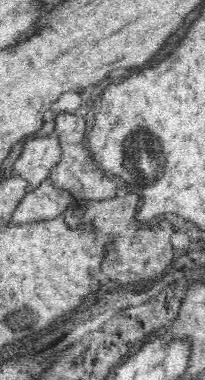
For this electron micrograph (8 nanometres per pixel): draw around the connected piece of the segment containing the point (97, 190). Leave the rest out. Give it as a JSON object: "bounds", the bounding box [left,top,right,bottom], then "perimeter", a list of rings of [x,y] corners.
{"bounds":[49,112,117,202],"perimeter":[[[77,112],[59,113],[55,120],[53,134],[61,142],[61,160],[51,169],[49,179],[56,188],[68,190],[74,202],[90,202],[115,197],[117,186],[113,180],[102,174],[101,168],[93,160],[90,150],[85,145],[84,135],[86,119]]]}

